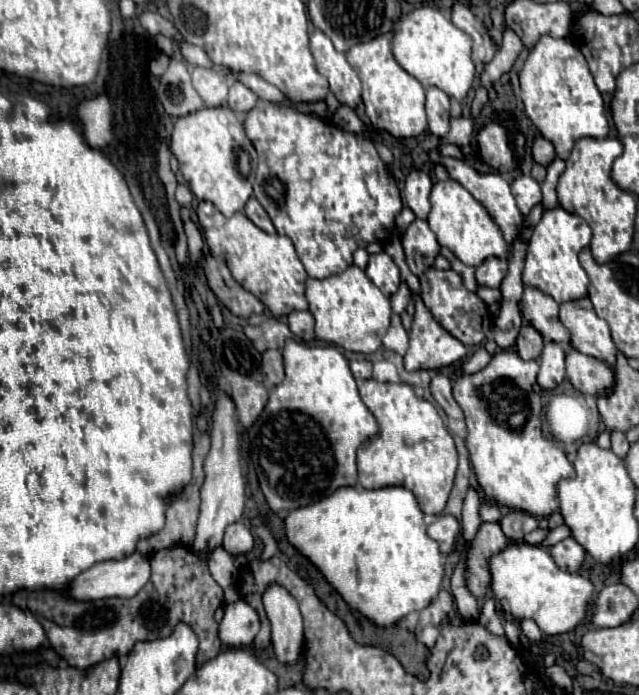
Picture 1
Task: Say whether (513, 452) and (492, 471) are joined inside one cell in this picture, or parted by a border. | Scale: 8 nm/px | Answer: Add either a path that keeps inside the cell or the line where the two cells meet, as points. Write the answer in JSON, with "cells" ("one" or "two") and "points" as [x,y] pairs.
{"cells":"one","points":[[500,457],[495,470]]}

